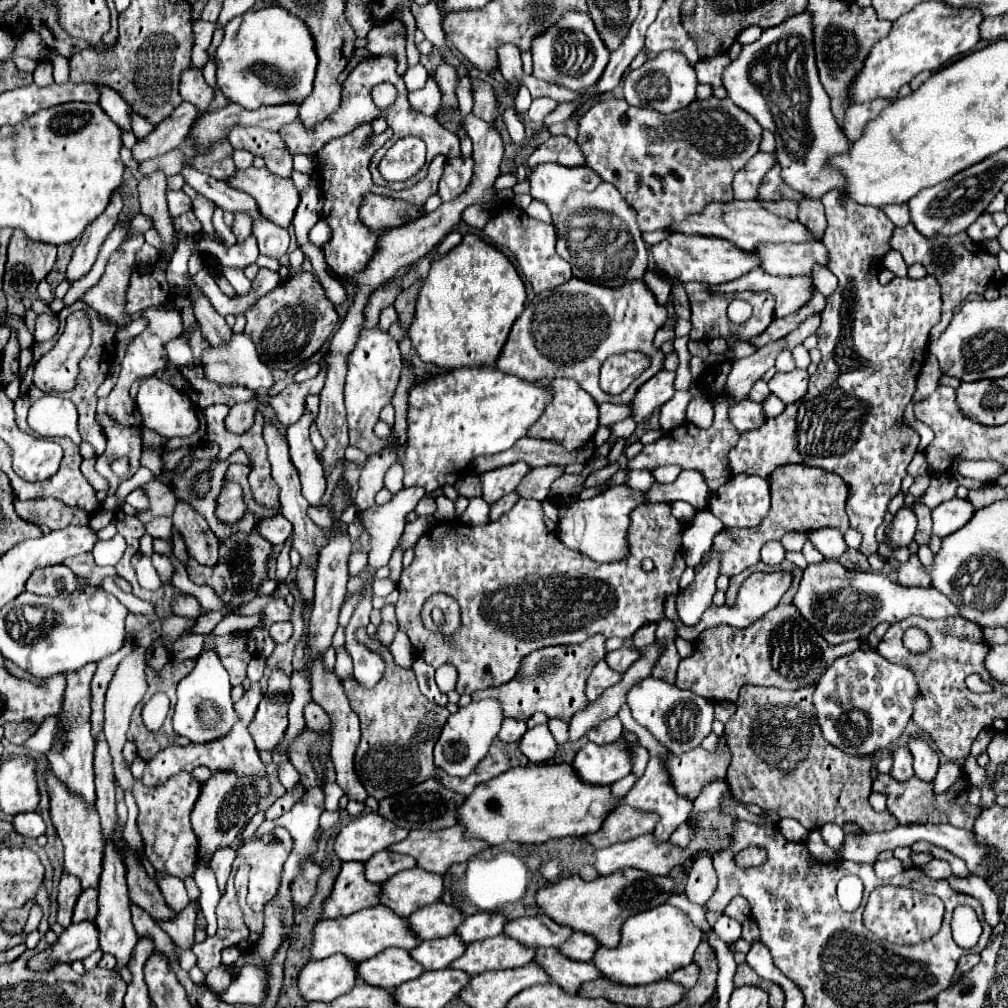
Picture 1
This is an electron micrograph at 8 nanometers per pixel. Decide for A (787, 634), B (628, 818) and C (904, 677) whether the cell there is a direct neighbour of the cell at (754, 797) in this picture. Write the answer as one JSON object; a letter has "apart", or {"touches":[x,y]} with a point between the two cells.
{"A":{"touches":[771,686]},"B":"apart","C":{"touches":[823,736]}}

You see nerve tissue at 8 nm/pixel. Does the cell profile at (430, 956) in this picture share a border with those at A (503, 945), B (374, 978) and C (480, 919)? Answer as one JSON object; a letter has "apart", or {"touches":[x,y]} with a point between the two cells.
{"A":{"touches":[457,957]},"B":{"touches":[416,961]},"C":{"touches":[460,938]}}

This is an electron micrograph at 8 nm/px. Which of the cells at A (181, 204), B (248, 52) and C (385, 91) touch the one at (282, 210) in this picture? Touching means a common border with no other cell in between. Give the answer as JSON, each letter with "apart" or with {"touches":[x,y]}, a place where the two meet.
{"A":"apart","B":"apart","C":"apart"}

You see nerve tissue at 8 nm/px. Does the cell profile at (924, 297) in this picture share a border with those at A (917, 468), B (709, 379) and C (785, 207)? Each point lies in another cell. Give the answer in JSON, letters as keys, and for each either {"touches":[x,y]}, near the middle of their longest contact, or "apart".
{"A":{"touches":[909,463]},"B":{"touches":[728,455]},"C":"apart"}

